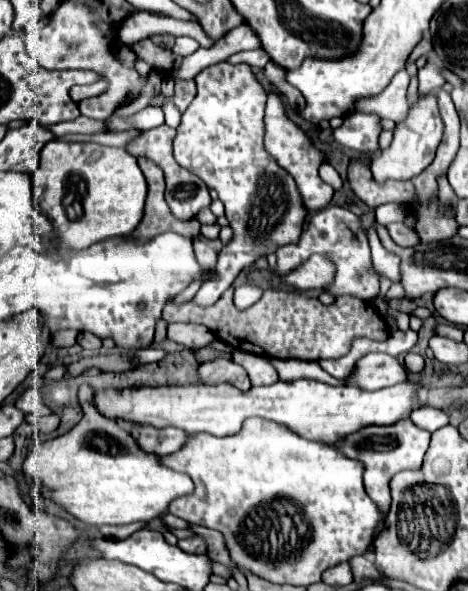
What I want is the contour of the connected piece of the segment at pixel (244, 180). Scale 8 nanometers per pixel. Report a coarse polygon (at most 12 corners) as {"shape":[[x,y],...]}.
{"shape":[[251,66],[199,72],[173,140],[233,238],[193,298],[297,244],[307,208],[263,146]]}

